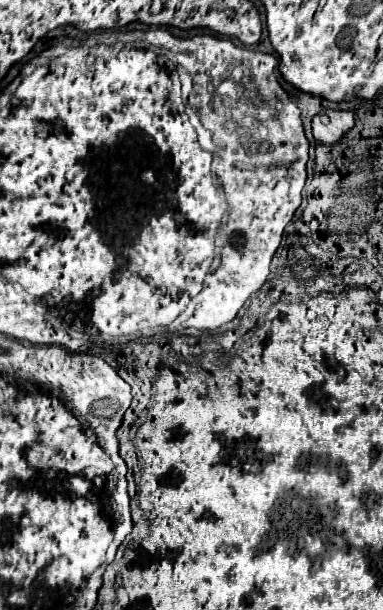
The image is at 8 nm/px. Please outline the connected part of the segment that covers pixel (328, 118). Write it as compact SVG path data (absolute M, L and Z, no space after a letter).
M324 109L312 119L314 139L320 143L336 143L348 129L354 127L352 109Z

